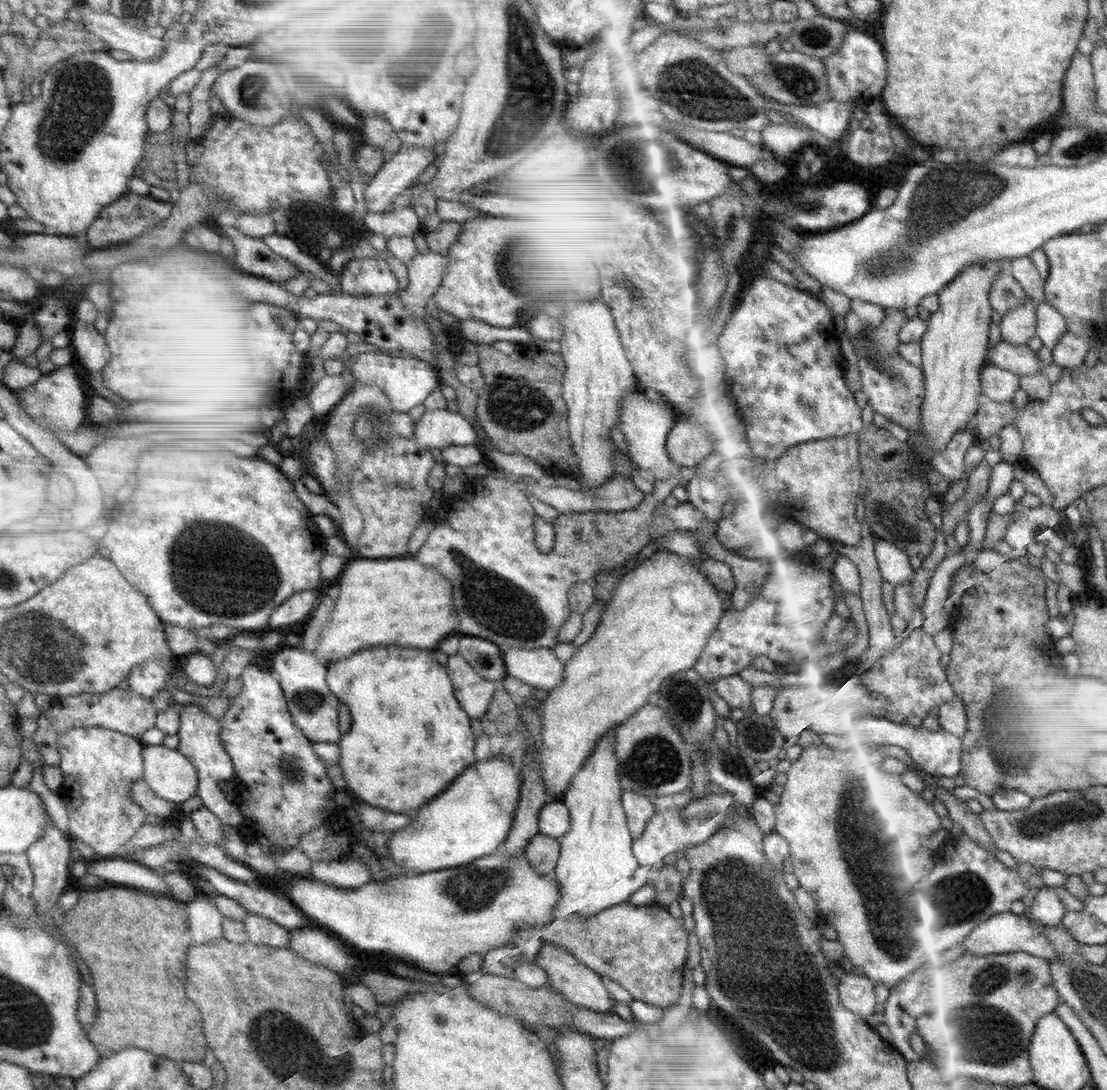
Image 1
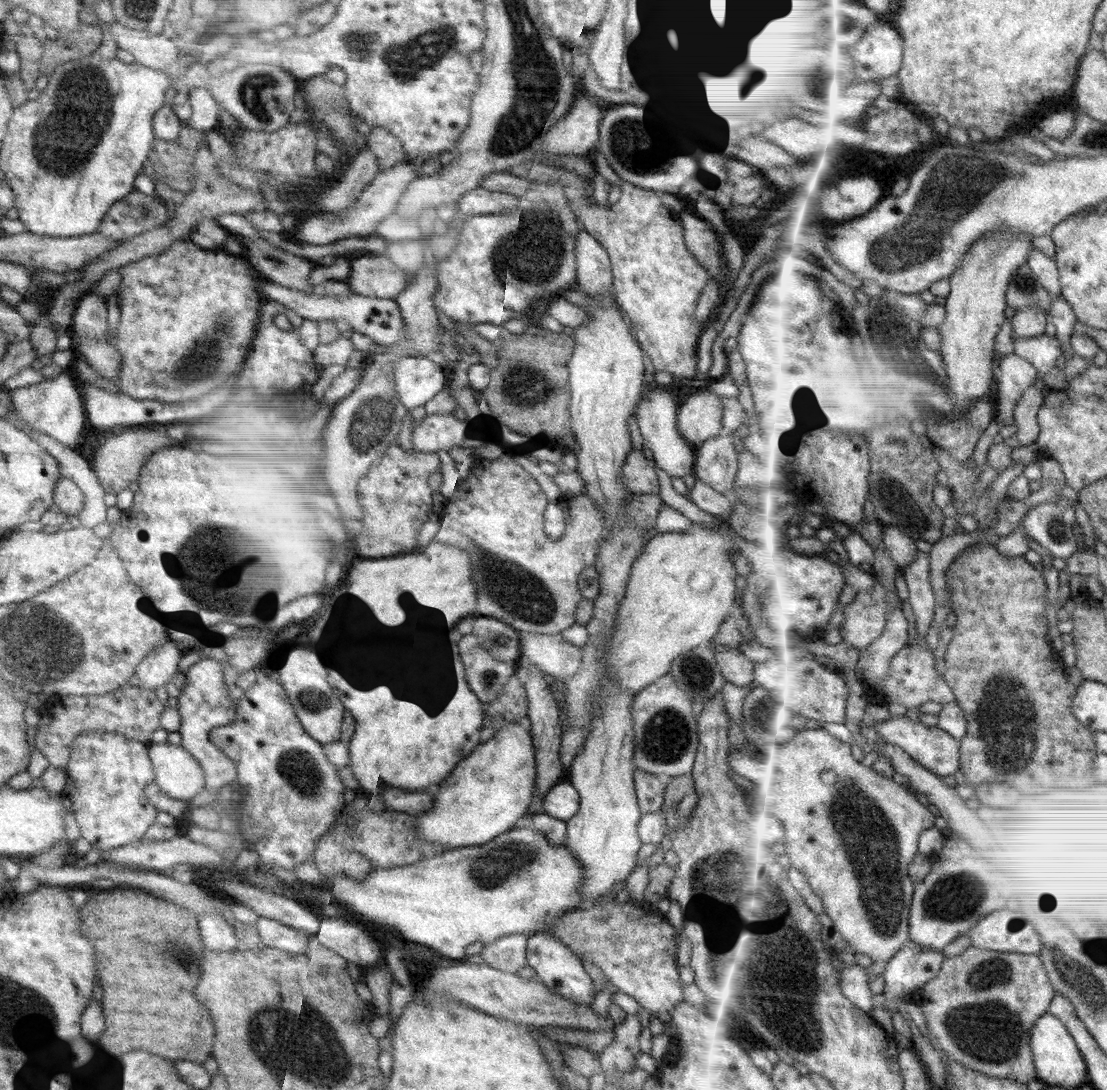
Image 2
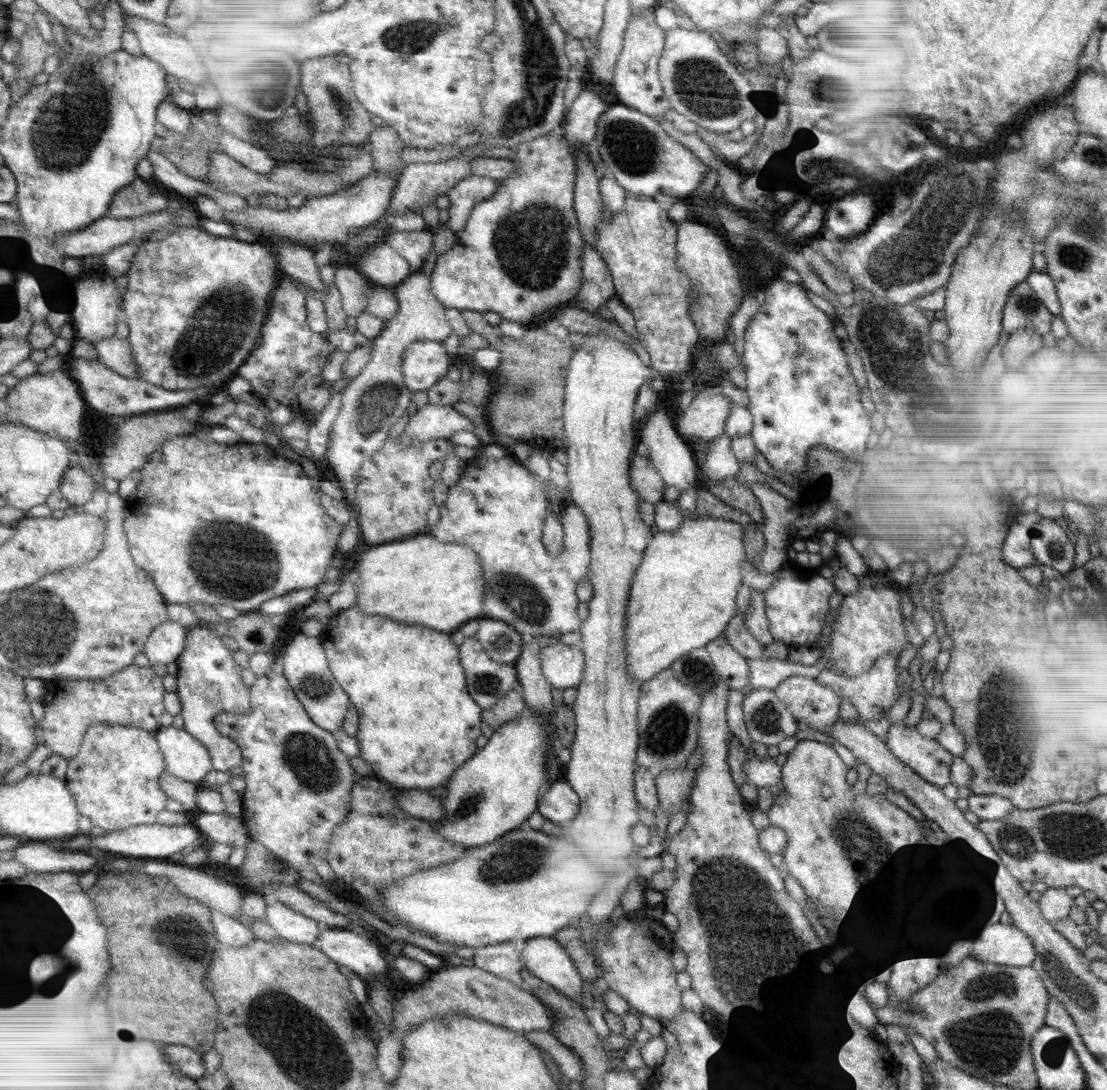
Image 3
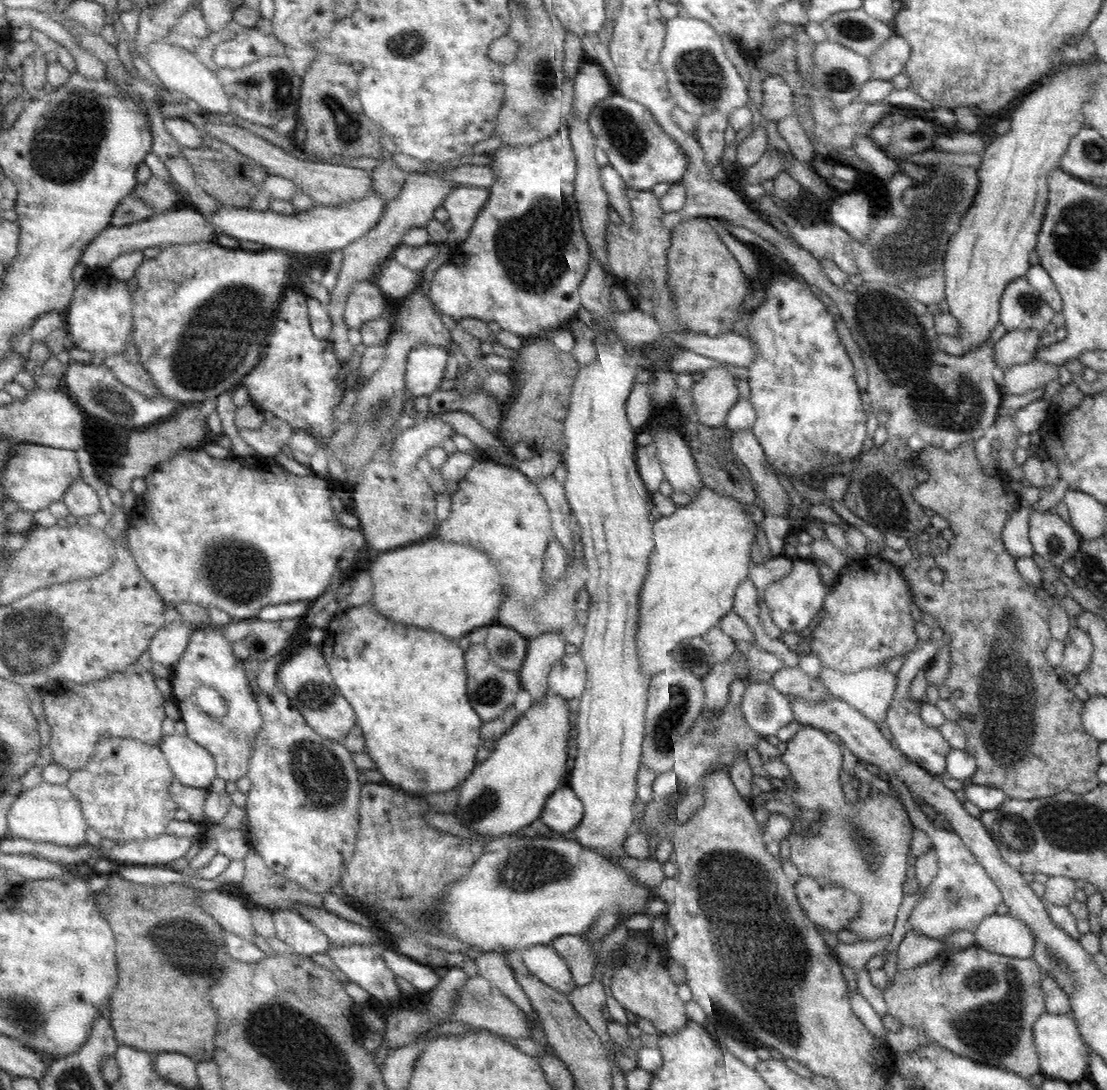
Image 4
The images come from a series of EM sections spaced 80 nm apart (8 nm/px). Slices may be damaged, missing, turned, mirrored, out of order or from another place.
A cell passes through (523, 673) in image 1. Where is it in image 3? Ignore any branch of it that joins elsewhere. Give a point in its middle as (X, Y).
(563, 665)

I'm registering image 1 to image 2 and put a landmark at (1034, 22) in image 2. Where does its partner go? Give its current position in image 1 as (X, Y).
(1020, 35)

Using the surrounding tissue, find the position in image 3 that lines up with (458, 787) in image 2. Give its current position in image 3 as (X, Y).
(456, 791)

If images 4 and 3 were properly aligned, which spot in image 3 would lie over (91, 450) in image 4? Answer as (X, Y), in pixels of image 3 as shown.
(89, 441)

